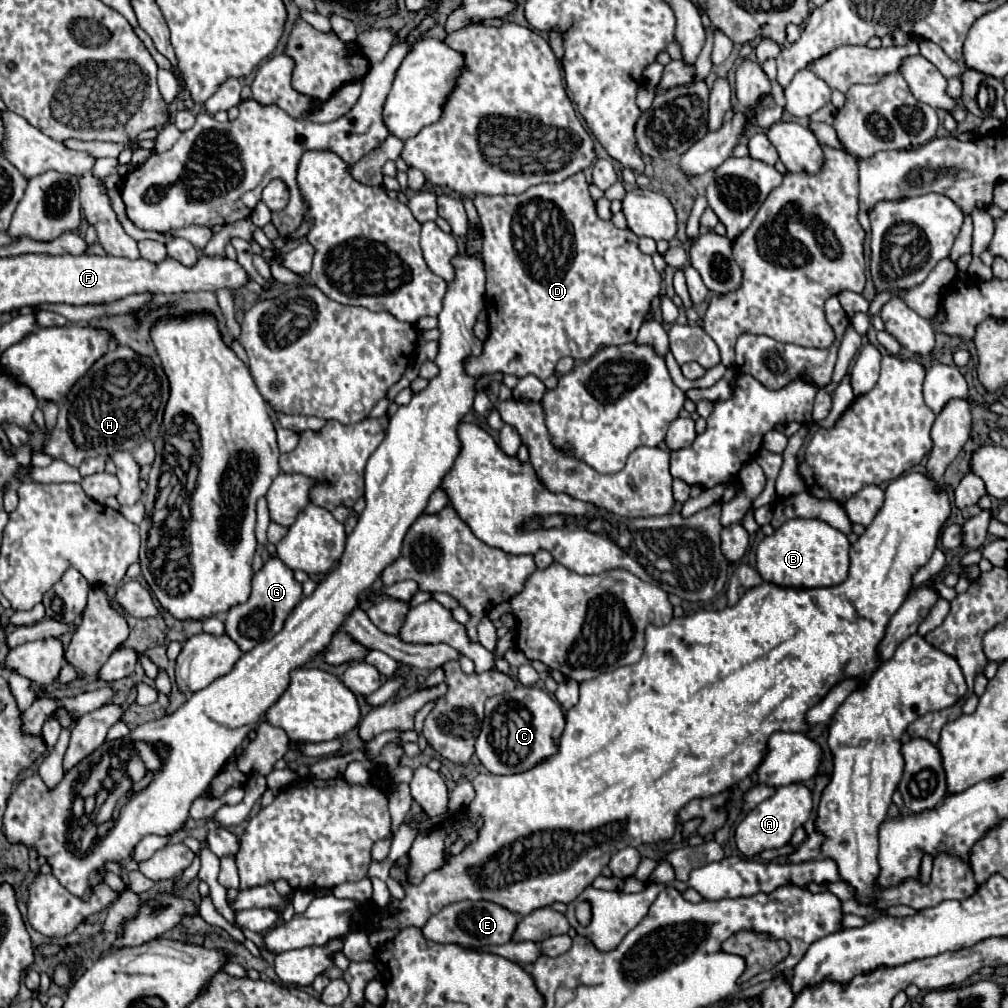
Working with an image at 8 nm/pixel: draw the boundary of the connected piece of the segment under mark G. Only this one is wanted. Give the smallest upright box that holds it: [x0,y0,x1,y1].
[224,556,302,652]

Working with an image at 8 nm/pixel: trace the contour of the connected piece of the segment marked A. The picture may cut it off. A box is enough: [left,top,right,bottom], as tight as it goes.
[736,784,812,858]

